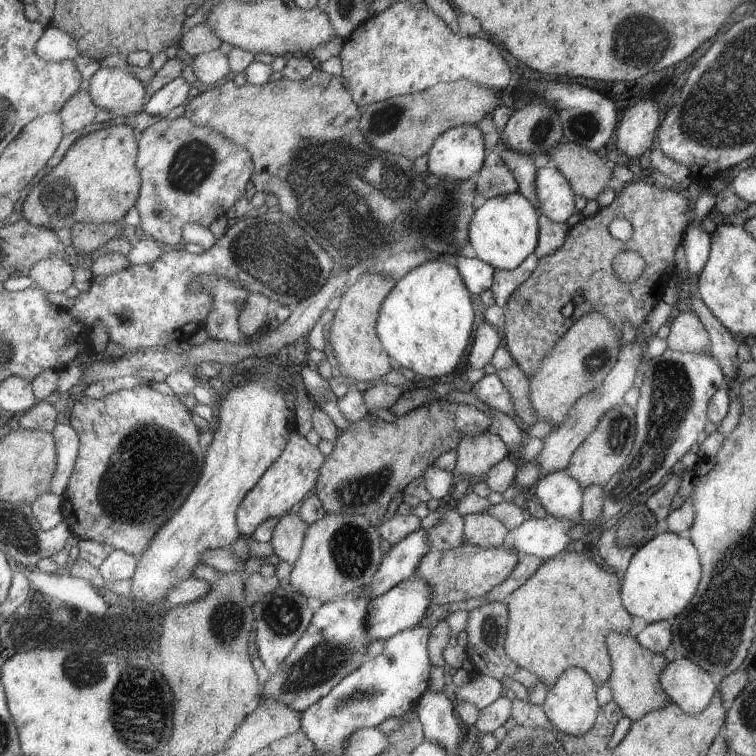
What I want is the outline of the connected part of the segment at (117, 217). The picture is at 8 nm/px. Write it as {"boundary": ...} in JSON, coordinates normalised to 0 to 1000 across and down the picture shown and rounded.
{"boundary":[[[144,167],[131,175],[115,177],[104,183],[94,198],[89,201],[86,212],[70,222],[33,262],[30,270],[30,288],[44,294],[46,299],[81,304],[97,302],[102,294],[107,296],[157,296],[168,288],[168,283],[184,270],[184,259],[189,251],[189,233],[181,220],[184,212],[184,177],[171,167]]]}

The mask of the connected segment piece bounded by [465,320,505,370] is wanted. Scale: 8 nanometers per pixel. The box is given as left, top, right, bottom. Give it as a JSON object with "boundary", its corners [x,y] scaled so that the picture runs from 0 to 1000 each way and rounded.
{"boundary":[[[639,423],[636,431],[634,431],[634,439],[628,442],[628,450],[623,455],[620,476],[618,476],[618,484],[615,487],[623,487],[623,489],[644,489],[647,487],[647,479],[655,471],[655,466],[663,460],[665,447],[668,444],[663,444],[663,439],[652,429],[647,429],[644,423]]]}

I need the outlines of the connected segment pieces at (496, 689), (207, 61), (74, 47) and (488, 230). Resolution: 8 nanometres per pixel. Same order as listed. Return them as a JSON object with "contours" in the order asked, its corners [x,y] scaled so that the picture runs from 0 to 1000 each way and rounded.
{"contours":[[[[634,894],[631,899],[623,902],[623,907],[604,910],[604,926],[626,929],[636,939],[647,937],[660,923],[665,923],[665,905],[663,905],[663,899],[647,897],[647,894]]],[[[284,66],[276,71],[263,71],[255,77],[253,82],[255,98],[261,101],[261,114],[284,114],[284,108],[295,106],[298,101],[303,101],[303,79],[295,69]]],[[[62,34],[62,42],[57,45],[57,50],[52,53],[49,58],[49,71],[65,85],[65,82],[73,82],[73,85],[81,85],[81,82],[91,82],[91,79],[99,79],[107,69],[107,61],[104,56],[89,45],[86,40],[81,37],[73,37],[73,34]]],[[[689,254],[644,265],[642,272],[636,272],[628,280],[620,304],[620,317],[626,331],[631,333],[631,344],[647,347],[649,352],[655,352],[655,357],[684,357],[713,328],[716,310],[713,288],[716,280],[708,265],[692,259]]]]}

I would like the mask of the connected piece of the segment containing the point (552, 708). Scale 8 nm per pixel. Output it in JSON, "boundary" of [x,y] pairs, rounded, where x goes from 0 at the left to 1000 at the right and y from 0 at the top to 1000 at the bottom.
{"boundary":[[[753,884],[750,889],[745,889],[739,902],[731,910],[726,910],[718,937],[739,968],[747,968],[755,974],[774,974],[782,968],[782,963],[787,963],[795,937],[798,937],[790,926],[790,913],[792,907],[776,886]]]}

